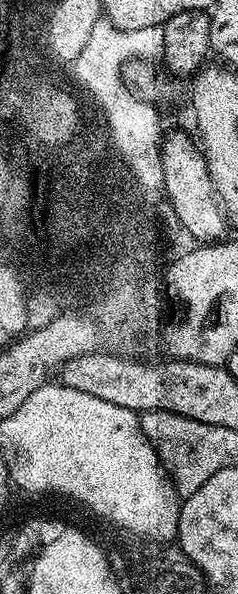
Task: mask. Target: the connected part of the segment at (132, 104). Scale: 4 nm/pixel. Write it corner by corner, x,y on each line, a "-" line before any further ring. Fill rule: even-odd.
101,18
94,26
94,34
90,34
90,42
86,42
86,50
78,54
74,62
76,68
76,80
100,103
104,120
111,120
124,132
124,140
148,140
148,132
156,132
152,128
151,103
144,100
132,100
132,96
120,85
120,75
124,72
124,63
132,60
135,56
152,56
161,51
160,32
156,28
142,28
140,30
122,30
115,28
107,18

